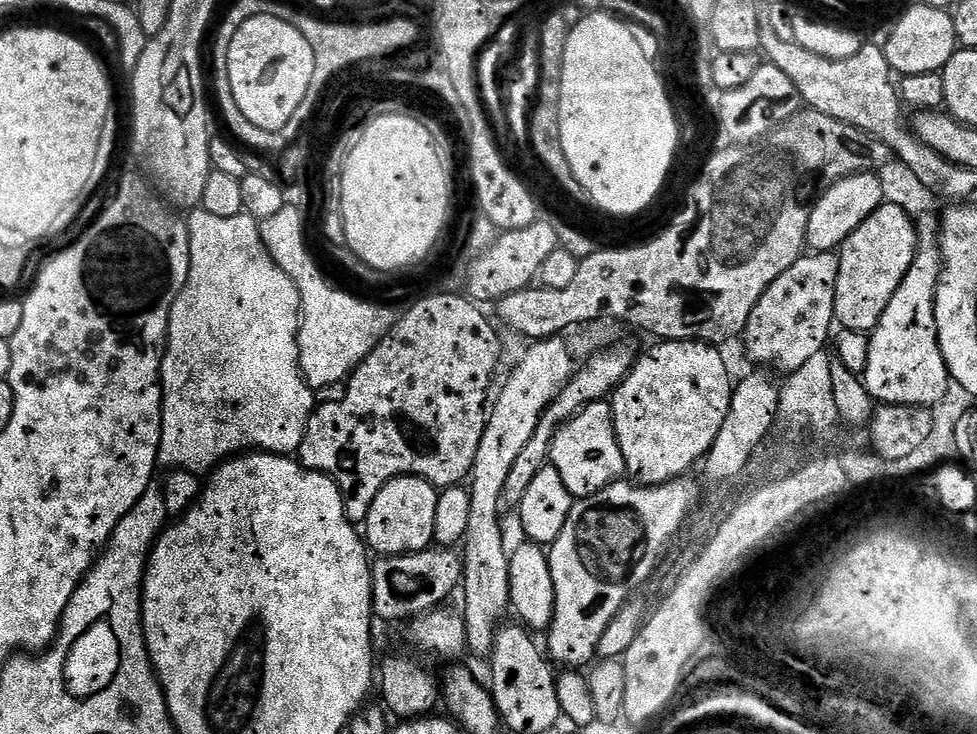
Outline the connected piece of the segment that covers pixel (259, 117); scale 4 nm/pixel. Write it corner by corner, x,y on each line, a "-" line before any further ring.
259,16
250,18
250,22
238,26
238,34
230,42
228,51
228,85
234,94
234,102
238,102
238,110
258,126
258,130
267,132
283,132
290,118
296,116
298,106
306,98
310,90
310,82
314,78
314,50
310,42
290,22
282,22
282,18

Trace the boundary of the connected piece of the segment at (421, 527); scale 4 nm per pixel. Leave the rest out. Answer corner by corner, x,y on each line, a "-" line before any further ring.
396,476
374,498
368,517
362,525
367,547
377,557
405,556
420,552
434,544
434,518
438,511
440,492
429,480
417,476

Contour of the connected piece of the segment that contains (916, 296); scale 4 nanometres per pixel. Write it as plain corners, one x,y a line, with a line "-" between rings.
924,216
918,220
916,239
914,262
910,262
910,270
906,270
906,278
902,278
902,286
894,290
894,298
890,298
890,306
886,306
878,326
870,334
870,358
862,379
873,401
880,404
901,404
931,409
946,394
950,381
948,367
942,358
936,333
936,317
932,315
932,306
936,303
936,283
939,282
942,271
937,217

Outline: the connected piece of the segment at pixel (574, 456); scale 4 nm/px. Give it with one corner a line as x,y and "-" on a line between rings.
611,403
587,404
573,420
565,422
552,439
550,464
562,474
562,482
566,482
566,490
573,498
592,496
621,479
625,475
624,459
614,430

